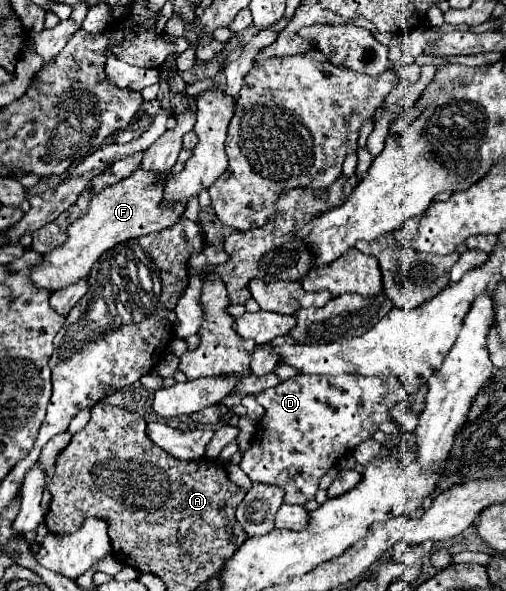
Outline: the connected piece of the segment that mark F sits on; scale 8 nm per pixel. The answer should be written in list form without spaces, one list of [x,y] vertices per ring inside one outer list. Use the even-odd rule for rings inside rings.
[[[139,167],[129,177],[121,179],[119,183],[109,185],[101,193],[93,195],[85,215],[79,217],[67,229],[67,241],[63,245],[55,247],[53,251],[45,253],[43,259],[33,267],[33,271],[29,275],[31,283],[37,289],[45,289],[51,293],[65,289],[81,279],[87,279],[93,263],[105,251],[109,251],[113,245],[175,225],[179,221],[179,217],[183,217],[187,203],[181,201],[181,203],[175,203],[175,205],[165,207],[165,209],[161,207],[163,189],[165,189],[167,179],[169,179],[169,175],[161,175],[157,171]],[[177,211],[179,211],[179,217],[177,217]]]

